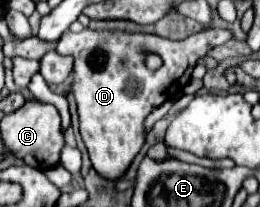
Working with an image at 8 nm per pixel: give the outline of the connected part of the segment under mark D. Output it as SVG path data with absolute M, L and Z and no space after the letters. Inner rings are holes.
M205 29L183 41L171 41L149 33L123 33L123 31L91 31L81 33L65 31L57 43L61 55L75 57L75 79L73 95L77 99L81 137L89 151L93 169L107 181L117 181L125 175L135 155L145 143L143 119L165 101L181 93L189 83L191 73L201 57L205 57L213 47L223 45L231 39L225 29ZM155 53L163 59L159 71L149 71L145 67L145 57Z

